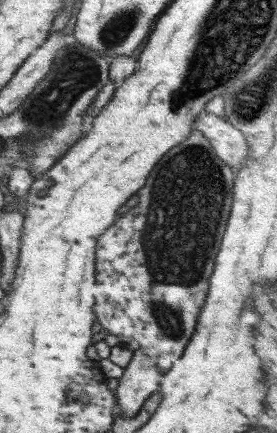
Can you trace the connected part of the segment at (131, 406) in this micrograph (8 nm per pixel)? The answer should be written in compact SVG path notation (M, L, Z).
M133 352L132 359L118 378L116 397L119 398L121 417L134 417L152 395L159 391L163 371L148 353Z

